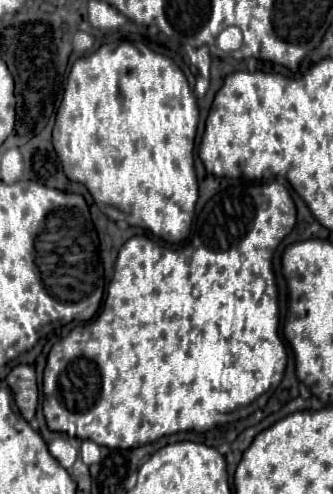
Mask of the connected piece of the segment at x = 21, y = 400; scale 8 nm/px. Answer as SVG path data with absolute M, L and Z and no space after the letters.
M19 364L9 372L7 384L13 392L13 398L15 398L15 404L21 412L21 416L27 422L31 422L35 418L35 410L37 410L37 402L39 402L39 388L37 388L37 380L35 380L35 370L27 364Z

